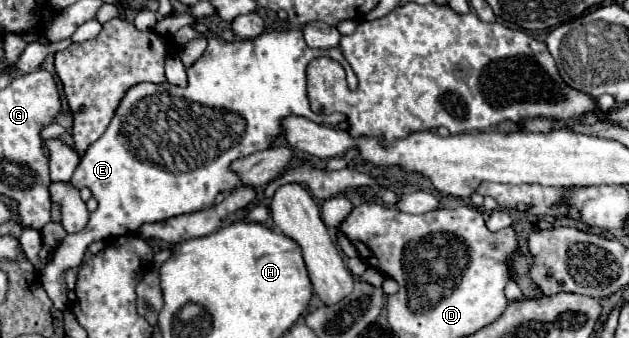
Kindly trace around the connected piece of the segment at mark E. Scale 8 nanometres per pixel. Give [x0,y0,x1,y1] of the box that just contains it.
[41,29,357,311]

